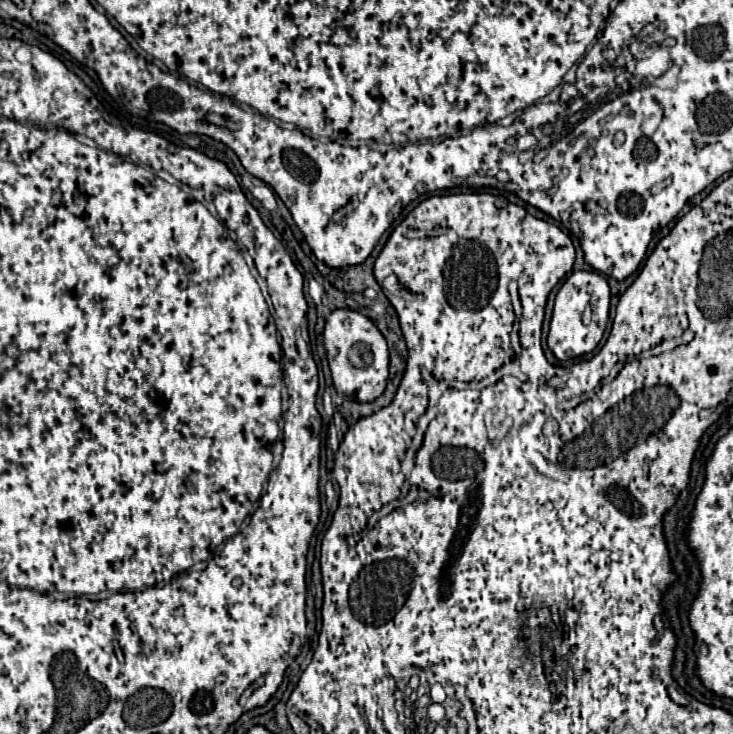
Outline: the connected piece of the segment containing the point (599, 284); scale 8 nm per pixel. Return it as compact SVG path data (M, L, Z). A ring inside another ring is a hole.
M574 271L558 291L548 333L548 349L562 361L590 353L602 339L610 312L610 287L596 271ZM586 309L586 317L582 313ZM586 321L586 323L583 323Z

